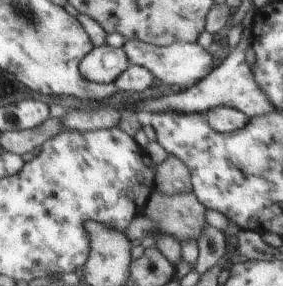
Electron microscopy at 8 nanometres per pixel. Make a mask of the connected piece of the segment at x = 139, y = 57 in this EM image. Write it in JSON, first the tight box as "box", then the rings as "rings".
{"box":[122,39,212,87],"rings":[[[138,39],[125,40],[122,45],[127,59],[131,64],[146,67],[154,77],[158,77],[167,85],[179,85],[179,87],[192,86],[195,80],[198,82],[204,78],[210,71],[212,66],[212,56],[205,48],[195,42],[194,44],[175,42],[168,46],[155,46]]]}

